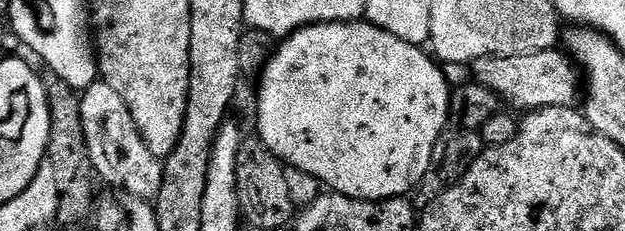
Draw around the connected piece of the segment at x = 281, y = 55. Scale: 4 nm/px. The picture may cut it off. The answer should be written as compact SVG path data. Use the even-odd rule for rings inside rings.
M367 21L355 23L315 23L309 27L298 29L279 44L280 47L271 52L259 76L260 112L256 115L256 123L260 126L258 137L288 167L297 167L310 177L318 177L325 188L338 195L349 195L351 199L399 199L411 196L411 191L433 170L431 154L438 139L446 135L450 120L448 118L448 101L450 86L444 76L445 68L438 65L437 60L423 46L402 41L402 37L394 37L394 33L386 33Z

